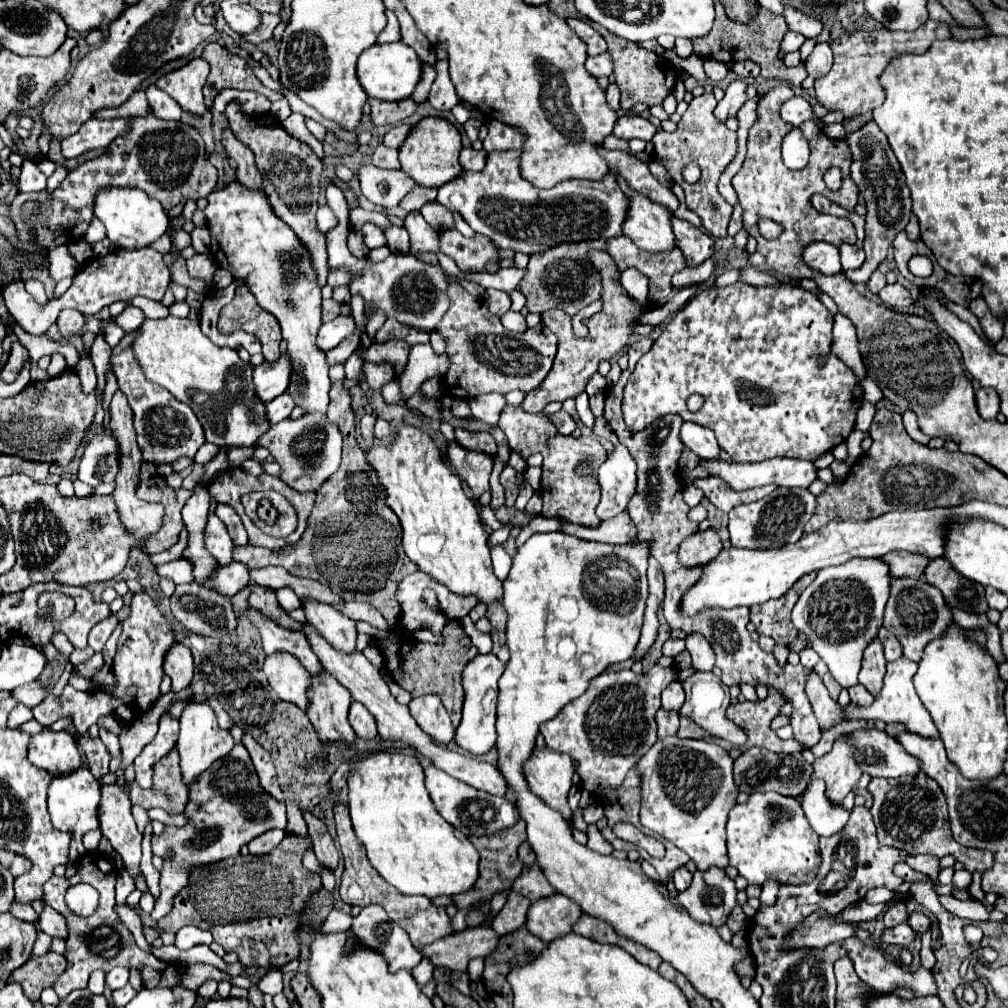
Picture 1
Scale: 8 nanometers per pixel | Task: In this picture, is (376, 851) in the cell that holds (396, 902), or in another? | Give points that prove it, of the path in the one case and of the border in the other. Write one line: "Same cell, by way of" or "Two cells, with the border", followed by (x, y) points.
Two cells, with the border (356, 833), (359, 841), (364, 845), (364, 852), (366, 852), (372, 868), (375, 868), (376, 872), (389, 885), (395, 887), (403, 895), (423, 897)

